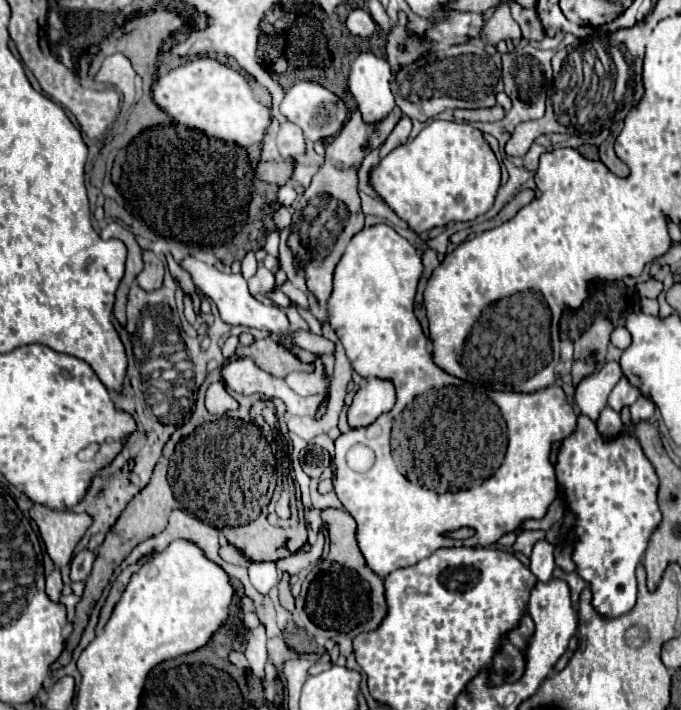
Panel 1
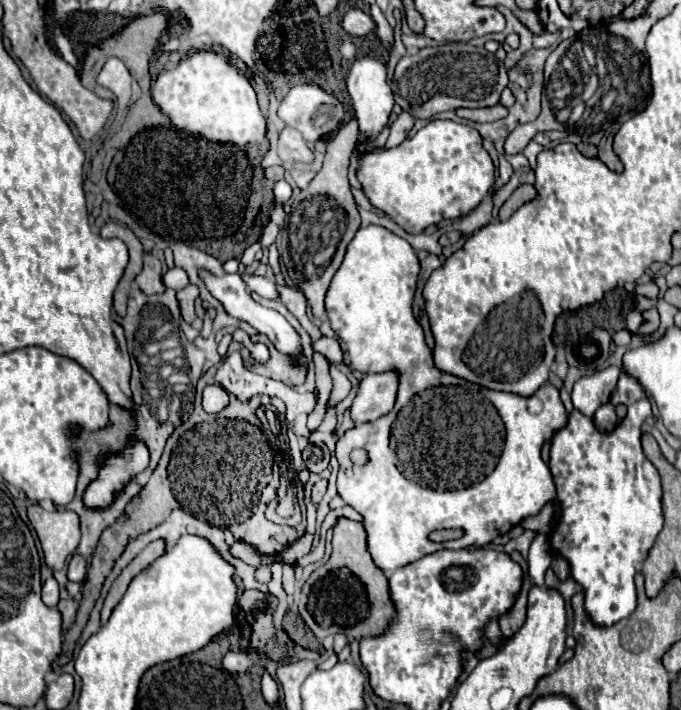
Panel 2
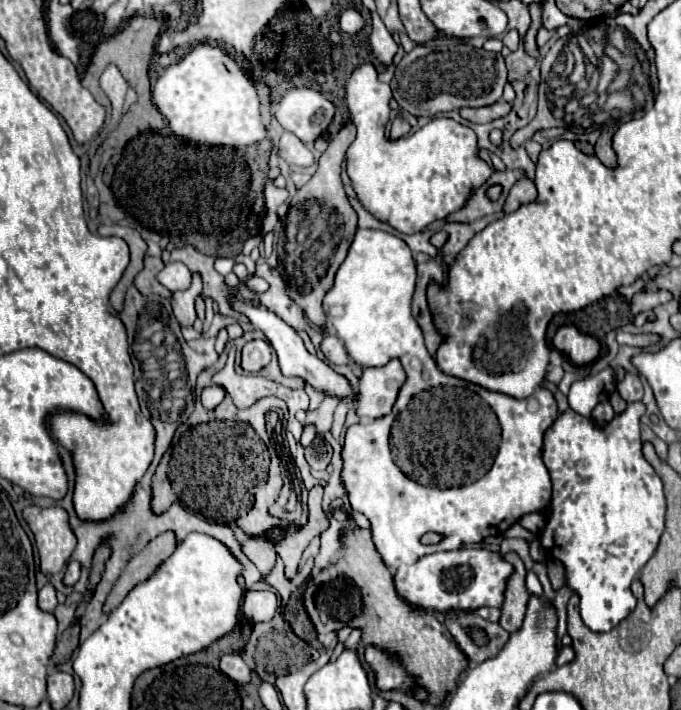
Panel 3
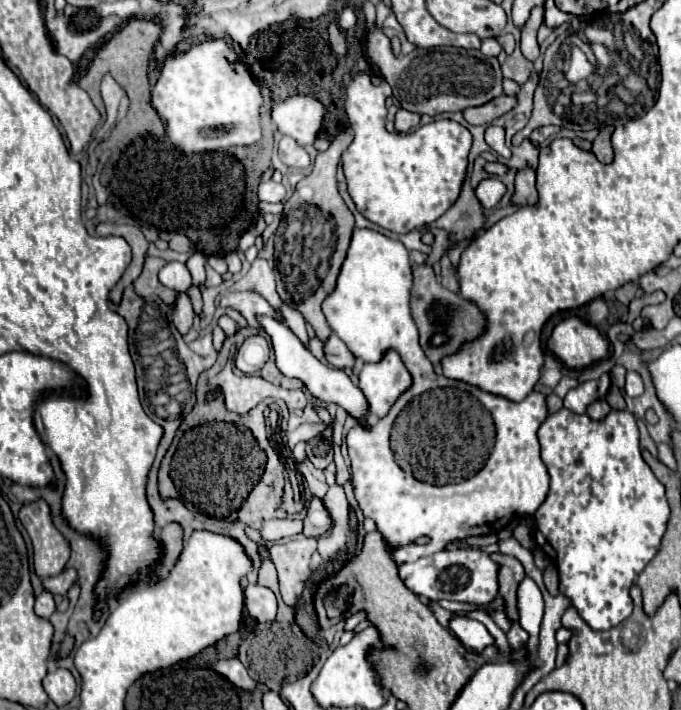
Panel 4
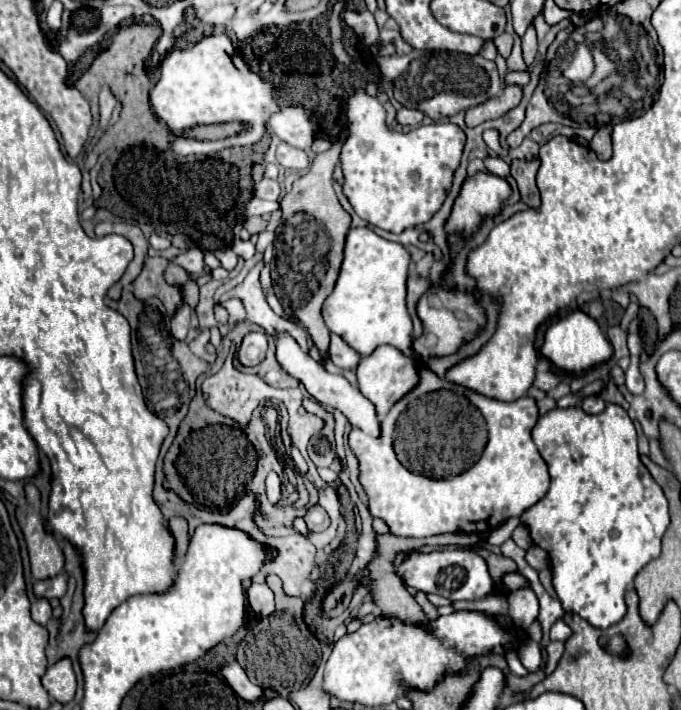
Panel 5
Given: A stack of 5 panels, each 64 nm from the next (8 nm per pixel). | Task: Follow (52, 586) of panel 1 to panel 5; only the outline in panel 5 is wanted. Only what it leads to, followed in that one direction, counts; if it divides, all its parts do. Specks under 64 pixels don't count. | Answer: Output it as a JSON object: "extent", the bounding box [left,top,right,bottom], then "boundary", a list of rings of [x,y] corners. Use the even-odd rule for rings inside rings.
{"extent":[30,598,52,626],"boundary":[[[44,598],[36,600],[36,602],[32,604],[30,614],[32,614],[32,620],[34,620],[34,622],[38,622],[40,626],[46,626],[46,622],[50,620],[50,614],[52,614],[48,600],[44,600]]]}

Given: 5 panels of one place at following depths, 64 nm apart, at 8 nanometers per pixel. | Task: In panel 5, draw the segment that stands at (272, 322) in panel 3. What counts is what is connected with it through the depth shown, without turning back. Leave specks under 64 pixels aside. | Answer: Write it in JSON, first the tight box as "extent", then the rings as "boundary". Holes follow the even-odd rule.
{"extent":[276,334,380,438],"boundary":[[[284,334],[284,336],[280,336],[280,338],[276,340],[276,358],[278,358],[280,366],[282,366],[290,376],[298,378],[298,380],[304,384],[304,388],[308,390],[308,394],[310,394],[318,404],[340,410],[340,412],[348,418],[348,422],[350,422],[354,428],[360,428],[360,430],[366,432],[368,436],[372,436],[372,438],[380,436],[380,422],[378,422],[374,404],[372,404],[368,398],[364,398],[358,388],[352,388],[344,376],[330,374],[320,362],[316,362],[316,360],[310,358],[306,352],[302,352],[300,346],[294,342],[294,338],[290,338],[290,336]]]}

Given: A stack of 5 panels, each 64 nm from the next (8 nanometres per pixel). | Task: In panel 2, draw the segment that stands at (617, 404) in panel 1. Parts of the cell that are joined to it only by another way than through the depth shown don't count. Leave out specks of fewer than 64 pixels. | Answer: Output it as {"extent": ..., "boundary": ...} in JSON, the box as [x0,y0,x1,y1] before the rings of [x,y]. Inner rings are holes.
{"extent":[610,380,646,404],"boundary":[[[618,380],[618,386],[610,398],[610,402],[616,404],[634,404],[646,396],[644,388],[640,388],[638,380]]]}

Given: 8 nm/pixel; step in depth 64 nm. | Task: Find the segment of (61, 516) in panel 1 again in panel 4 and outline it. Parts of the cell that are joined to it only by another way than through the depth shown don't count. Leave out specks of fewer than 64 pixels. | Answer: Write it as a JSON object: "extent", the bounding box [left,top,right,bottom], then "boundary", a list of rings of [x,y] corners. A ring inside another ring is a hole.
{"extent":[20,504,70,578],"boundary":[[[30,504],[20,512],[20,522],[28,530],[34,548],[34,572],[40,578],[56,576],[64,570],[70,548],[64,536],[54,528],[46,504]]]}

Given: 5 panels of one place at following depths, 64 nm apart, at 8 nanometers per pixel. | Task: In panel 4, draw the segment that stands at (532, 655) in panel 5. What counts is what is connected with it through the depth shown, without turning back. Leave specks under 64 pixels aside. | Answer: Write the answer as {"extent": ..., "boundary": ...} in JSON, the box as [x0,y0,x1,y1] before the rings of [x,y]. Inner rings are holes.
{"extent":[516,578,544,652],"boundary":[[[524,578],[520,582],[518,592],[516,592],[516,606],[518,606],[518,622],[530,634],[528,644],[532,644],[532,652],[536,652],[536,648],[538,648],[536,630],[540,628],[544,602],[542,602],[542,594],[540,594],[538,586],[530,578]]]}

